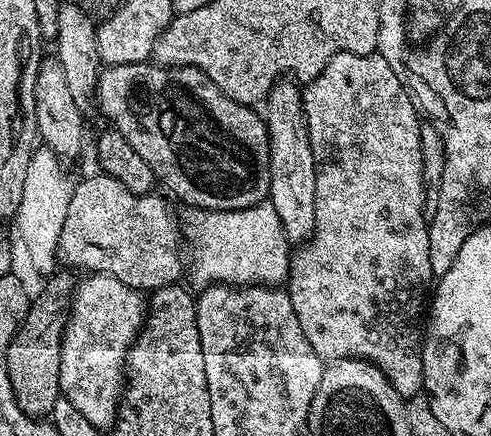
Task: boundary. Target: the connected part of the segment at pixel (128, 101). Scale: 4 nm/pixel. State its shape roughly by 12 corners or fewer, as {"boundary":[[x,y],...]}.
{"boundary":[[106,66],[96,106],[180,201],[269,199],[254,106],[195,66]]}

